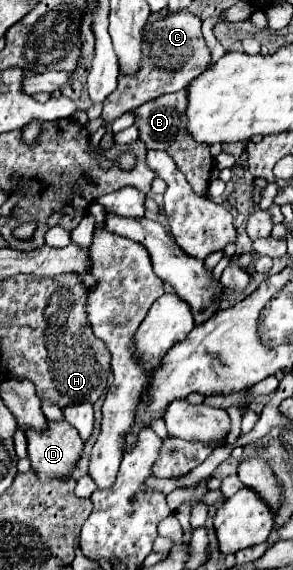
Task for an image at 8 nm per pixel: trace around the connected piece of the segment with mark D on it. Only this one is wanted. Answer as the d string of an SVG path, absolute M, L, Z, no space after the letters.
M47 420L45 432L33 428L23 430L27 436L27 454L39 480L69 478L83 454L83 440L77 436L77 430L65 420Z

